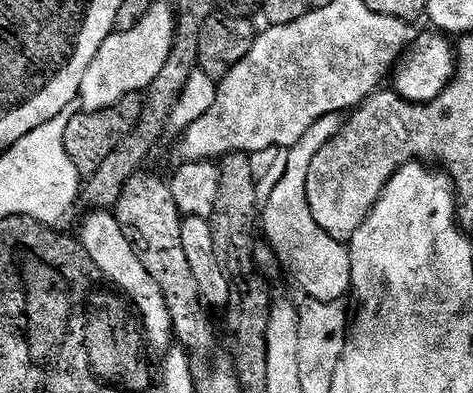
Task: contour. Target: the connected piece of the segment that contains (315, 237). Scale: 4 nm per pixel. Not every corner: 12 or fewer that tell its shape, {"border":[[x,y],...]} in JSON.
{"border":[[322,116],[287,149],[263,203],[279,267],[324,303],[351,291],[349,247],[314,220],[306,177],[340,131]]}

